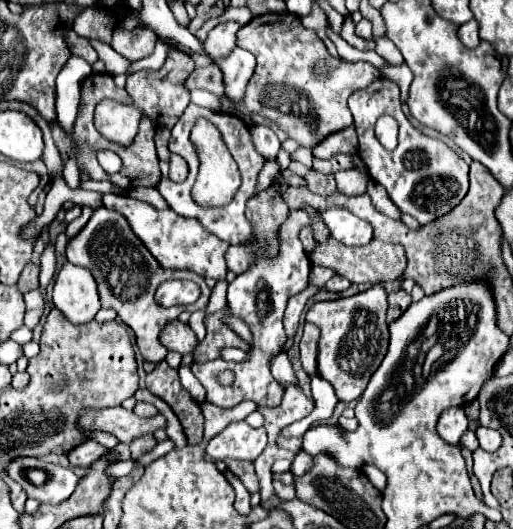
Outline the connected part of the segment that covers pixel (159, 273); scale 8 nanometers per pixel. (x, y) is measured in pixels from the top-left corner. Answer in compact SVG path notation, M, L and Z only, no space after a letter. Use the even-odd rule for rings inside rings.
M105 206L97 208L89 222L81 228L77 236L73 236L67 242L67 260L75 266L83 266L91 270L97 286L103 308L113 308L117 316L135 332L137 346L147 362L161 362L165 360L165 346L159 346L159 332L163 326L171 320L175 320L183 310L197 312L203 310L209 302L211 288L205 284L205 280L187 270L165 270L159 266L159 262L151 256L151 252L143 246L143 242L133 234L129 228L129 222L117 214L115 210L107 210ZM165 280L193 280L201 288L199 300L187 306L175 306L175 308L163 308L155 302L155 290Z

